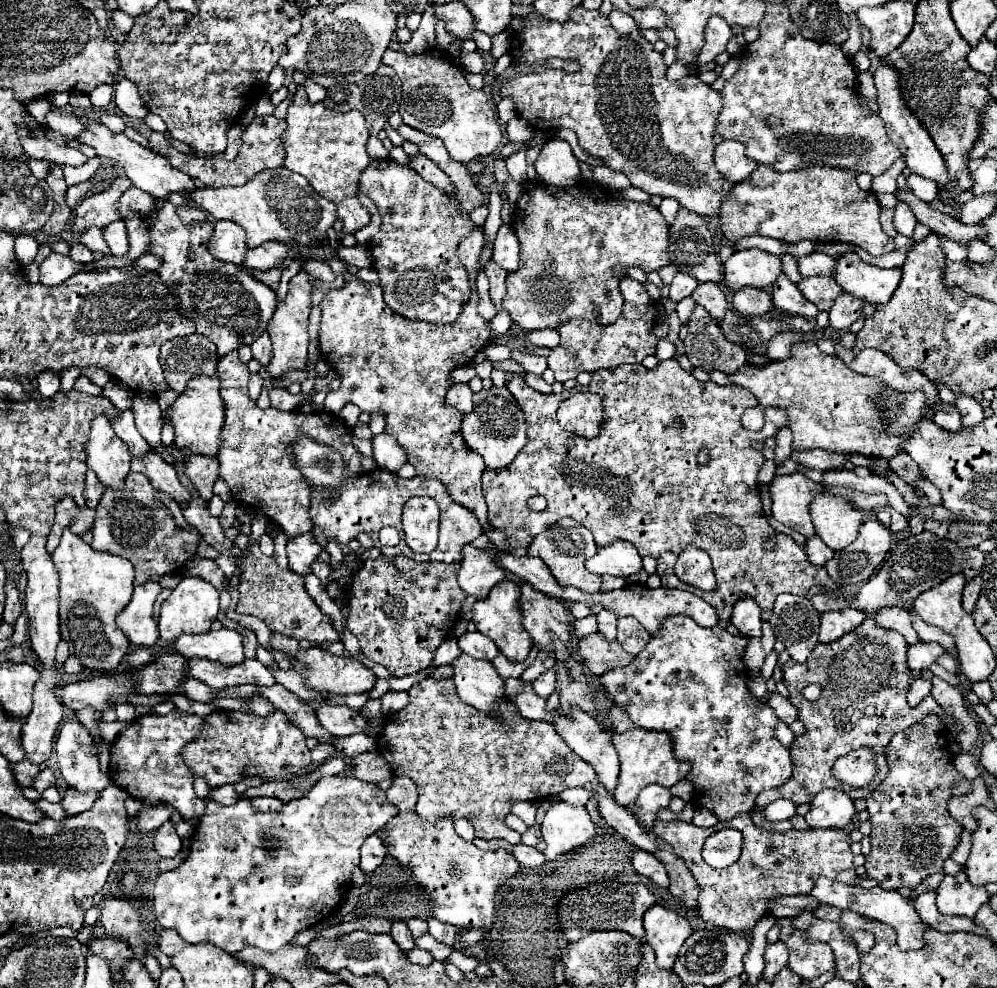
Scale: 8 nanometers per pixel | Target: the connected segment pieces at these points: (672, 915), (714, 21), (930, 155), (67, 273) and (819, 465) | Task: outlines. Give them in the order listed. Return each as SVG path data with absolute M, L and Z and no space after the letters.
M653 905L643 917L643 927L645 941L653 947L657 955L657 965L661 969L671 969L681 945L693 933L687 919L683 919L671 909Z
M717 15L711 17L705 27L705 45L703 45L701 53L697 55L697 63L705 65L705 63L713 61L719 53L725 51L731 37L733 37L733 33L731 33L731 27L727 25L727 21Z
M883 59L879 61L879 65L877 65L875 73L873 73L875 87L877 87L879 117L885 123L885 129L887 129L889 139L903 153L907 167L913 173L921 175L921 177L927 177L927 179L937 181L939 187L945 187L945 185L949 185L949 175L947 175L947 169L945 169L945 161L941 157L941 151L937 151L937 147L935 147L933 139L931 139L929 131L925 131L925 127L917 119L917 115L913 115L913 111L907 109L907 103L903 101L903 95L901 95L901 87L899 87L899 77L897 75L899 75L899 71L893 65L887 65Z
M51 253L39 266L39 282L43 285L57 285L57 283L63 283L65 279L69 279L69 277L75 275L75 273L87 271L89 267L93 267L93 265L77 265L77 263L71 261L67 255Z
M813 449L813 451L793 451L791 455L795 461L817 469L817 471L827 471L827 469L837 469L843 467L849 459L845 453L835 453L835 451L825 451L825 449Z

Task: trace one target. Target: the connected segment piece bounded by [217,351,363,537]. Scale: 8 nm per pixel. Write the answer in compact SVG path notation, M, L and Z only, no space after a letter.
M237 351L227 353L225 357L219 359L217 365L217 377L221 379L221 397L225 403L225 427L223 427L223 445L219 449L219 477L227 483L231 495L235 501L255 509L255 513L265 515L267 519L275 521L285 535L289 537L297 537L303 533L311 531L311 517L309 517L309 509L311 509L311 487L307 483L307 479L303 477L303 473L297 469L297 461L293 455L293 443L297 441L299 435L307 435L313 441L321 443L321 445L329 445L337 451L343 453L343 461L345 461L345 473L349 477L359 477L363 473L363 465L361 465L361 453L355 449L353 445L353 433L351 429L341 423L341 419L329 411L323 411L323 417L317 413L301 413L301 411L279 411L279 409L259 409L255 403L251 403L249 395L247 395L247 377L249 377L249 369L245 363L241 363Z

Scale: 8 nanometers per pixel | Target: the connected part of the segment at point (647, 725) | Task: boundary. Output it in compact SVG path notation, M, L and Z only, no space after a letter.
M671 615L663 621L661 631L651 635L651 641L629 665L599 677L609 699L625 709L637 727L669 733L675 759L691 763L687 781L693 783L695 807L709 809L719 821L729 821L743 811L753 811L755 797L763 789L773 789L789 781L793 771L789 749L775 737L779 717L769 705L753 697L747 687L749 671L743 663L747 643L749 637L731 635L721 625L705 629L687 615Z

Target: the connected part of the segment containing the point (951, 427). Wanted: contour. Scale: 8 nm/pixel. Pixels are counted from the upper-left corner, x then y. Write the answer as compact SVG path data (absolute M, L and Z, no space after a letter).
M943 403L943 405L935 411L933 423L935 423L937 427L941 427L943 431L955 433L957 429L961 429L961 413L957 413L957 409L955 409L953 405Z

